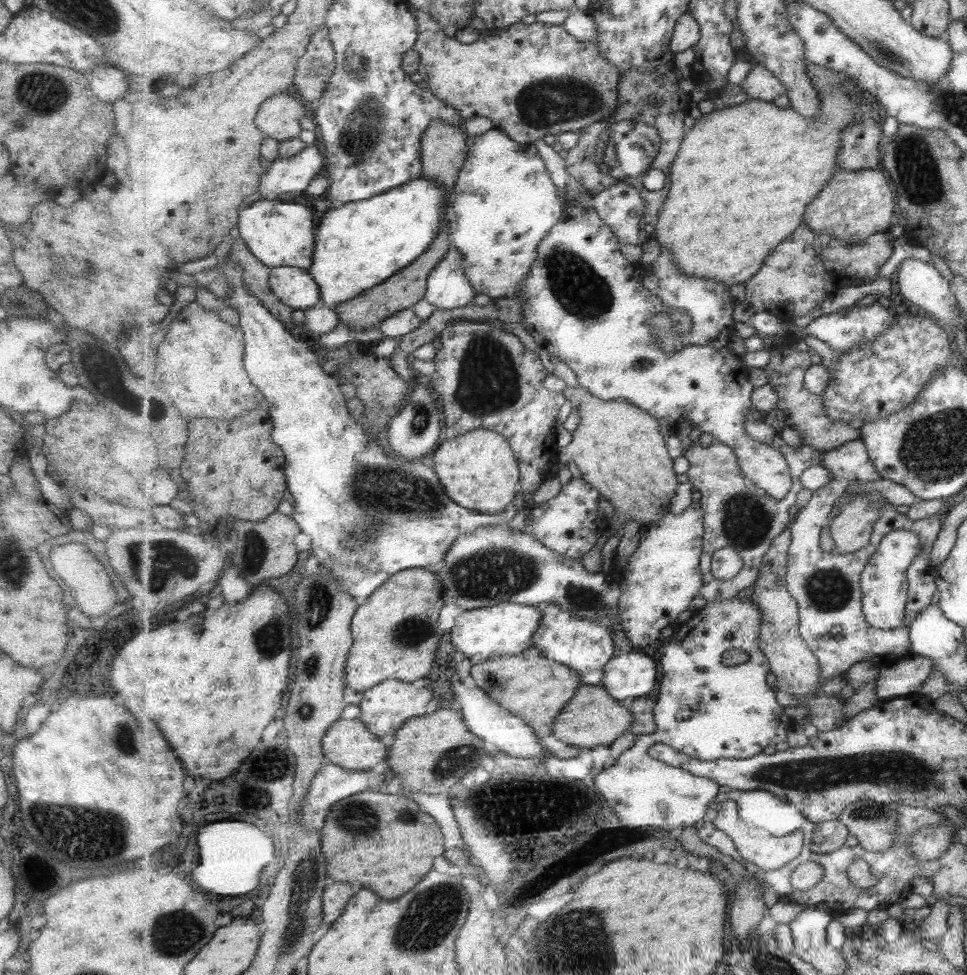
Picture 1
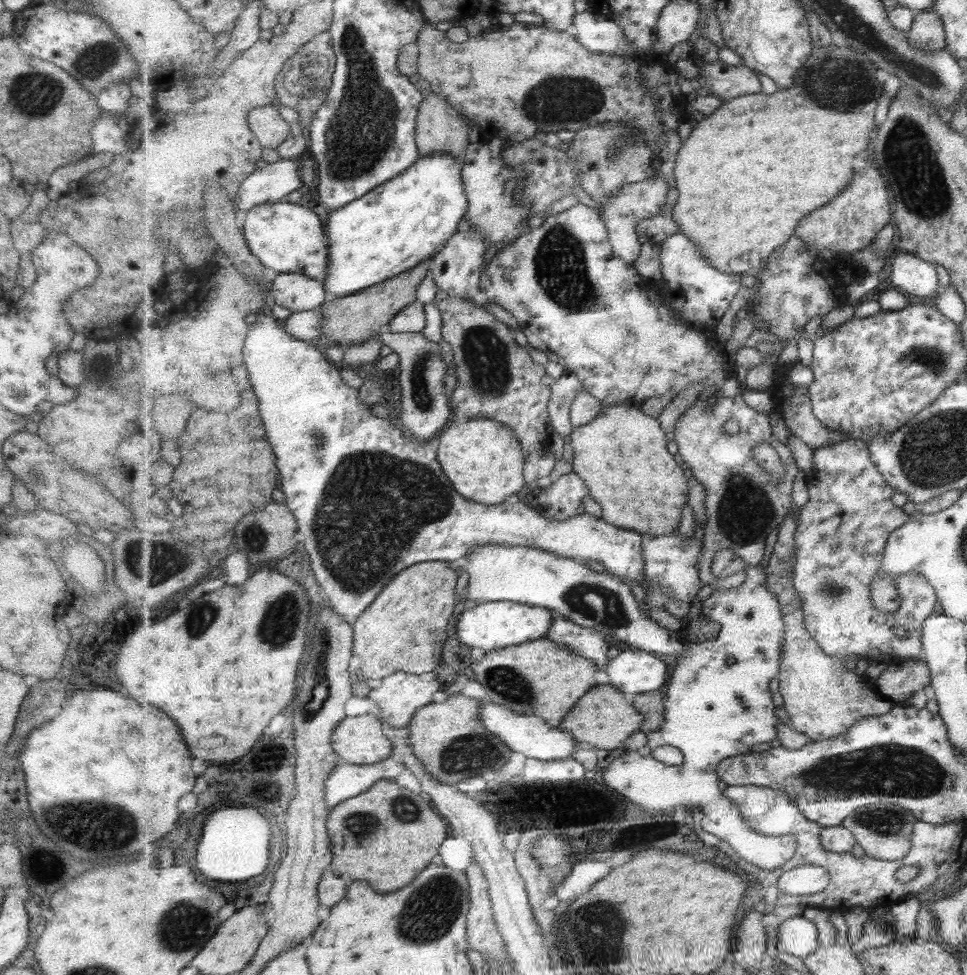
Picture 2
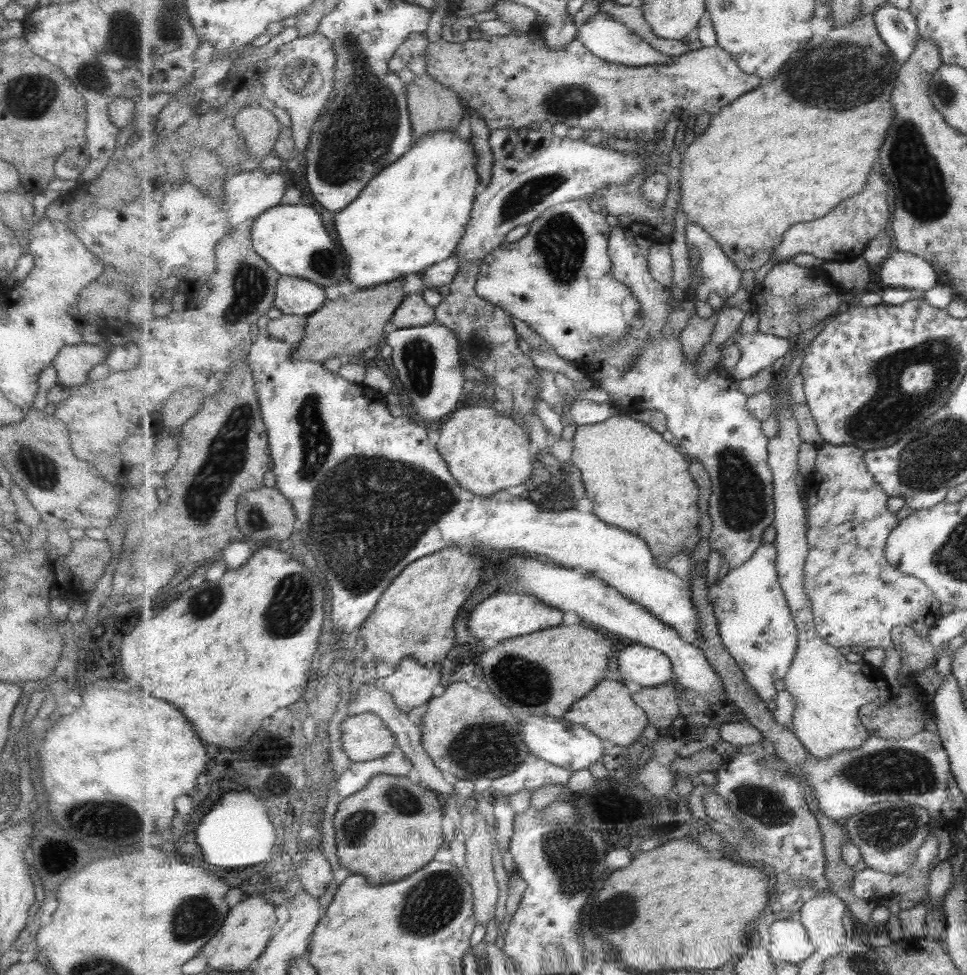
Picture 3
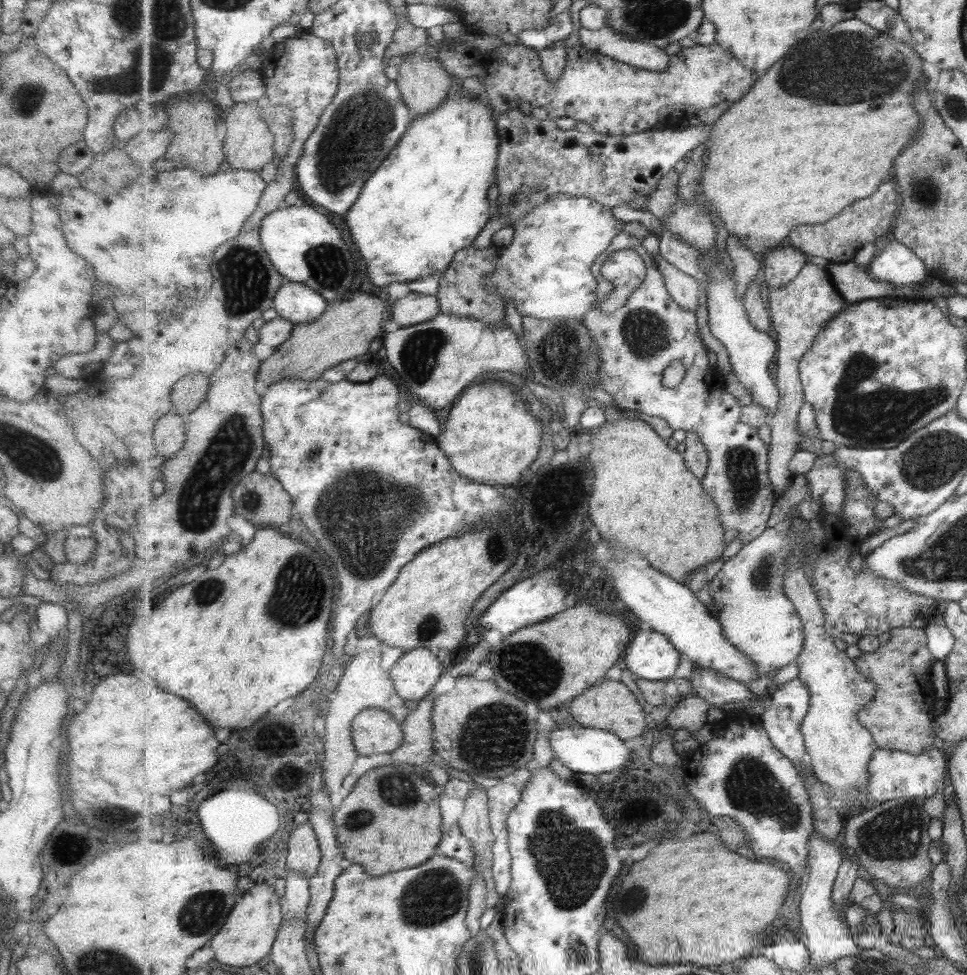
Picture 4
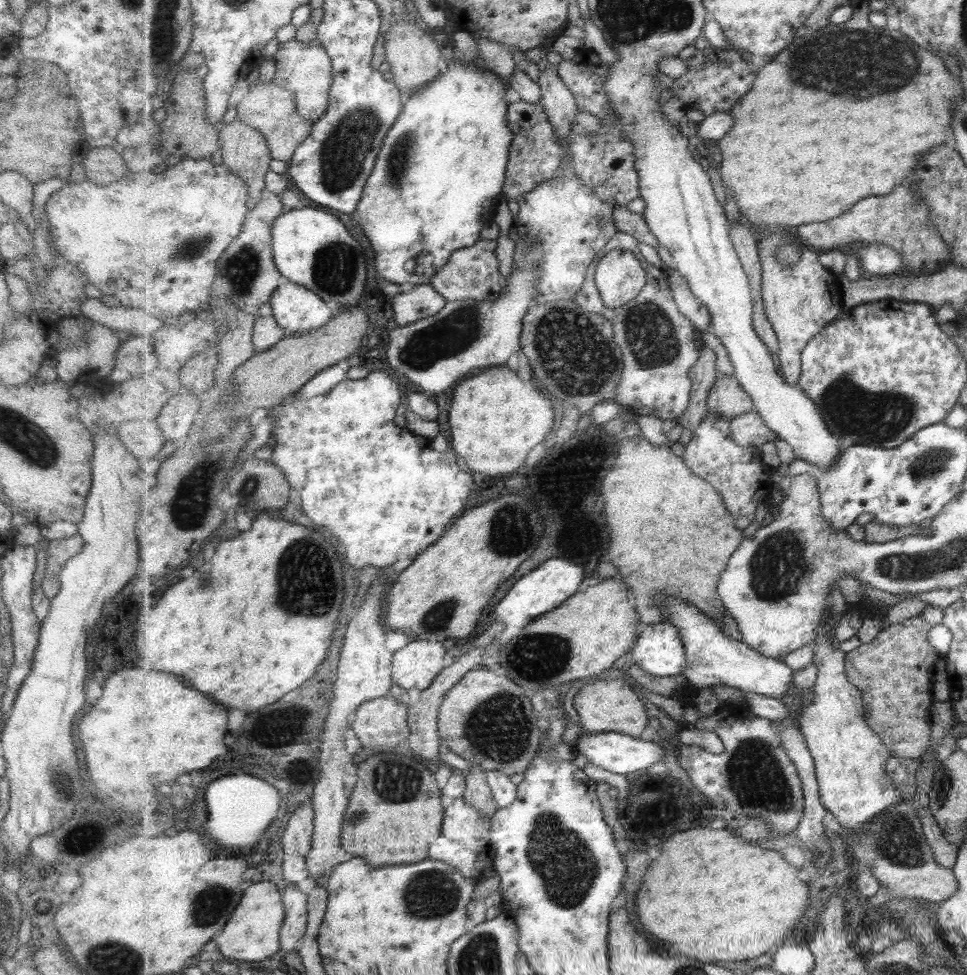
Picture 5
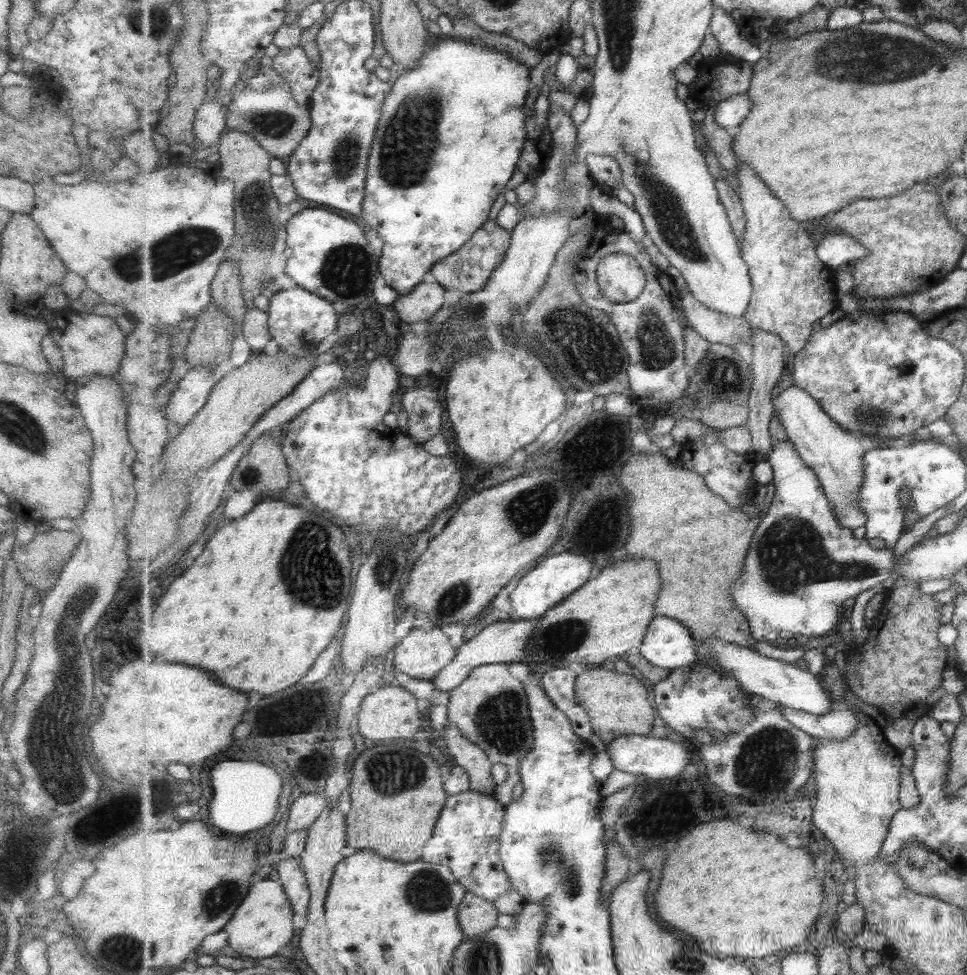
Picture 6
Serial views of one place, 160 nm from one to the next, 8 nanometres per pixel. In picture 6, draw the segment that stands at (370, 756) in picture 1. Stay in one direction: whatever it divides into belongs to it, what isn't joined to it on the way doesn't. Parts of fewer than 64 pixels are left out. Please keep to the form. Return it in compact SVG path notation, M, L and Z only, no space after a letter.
M385 685L363 699L358 714L358 728L361 736L377 740L409 739L424 731L428 721L427 709L422 700L415 698L404 686Z

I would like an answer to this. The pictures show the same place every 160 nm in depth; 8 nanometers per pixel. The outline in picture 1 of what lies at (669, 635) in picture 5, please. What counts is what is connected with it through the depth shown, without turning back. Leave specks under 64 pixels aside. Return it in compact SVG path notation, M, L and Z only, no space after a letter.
M644 651L617 653L607 663L603 686L624 705L646 698L657 686L658 665L659 661L646 655Z

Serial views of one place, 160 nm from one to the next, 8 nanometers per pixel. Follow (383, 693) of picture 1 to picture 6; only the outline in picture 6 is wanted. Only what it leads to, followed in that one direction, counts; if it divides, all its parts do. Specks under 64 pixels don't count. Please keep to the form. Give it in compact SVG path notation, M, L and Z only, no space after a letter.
M441 626L430 629L413 627L395 646L394 653L395 670L419 680L431 681L454 662L458 648L451 644Z

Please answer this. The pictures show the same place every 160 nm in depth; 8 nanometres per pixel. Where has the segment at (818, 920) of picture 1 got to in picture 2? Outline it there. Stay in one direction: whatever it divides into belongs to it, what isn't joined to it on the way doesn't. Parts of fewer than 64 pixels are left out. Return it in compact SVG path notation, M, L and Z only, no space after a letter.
M802 915L787 919L778 928L780 954L805 959L819 948L817 926Z

